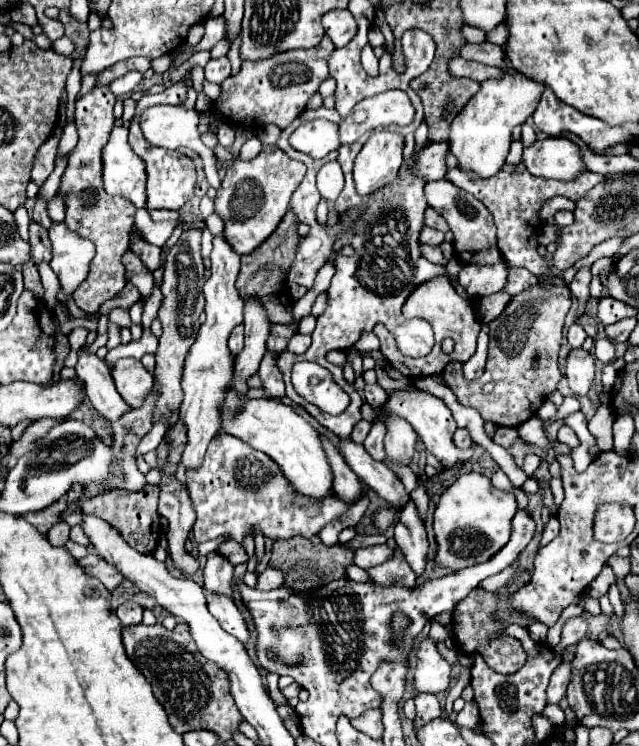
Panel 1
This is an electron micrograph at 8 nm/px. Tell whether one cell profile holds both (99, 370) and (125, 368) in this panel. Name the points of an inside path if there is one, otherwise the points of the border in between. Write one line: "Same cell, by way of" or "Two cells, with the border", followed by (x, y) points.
Two cells, with the border (110, 365), (115, 388), (121, 395), (121, 398), (131, 408)

